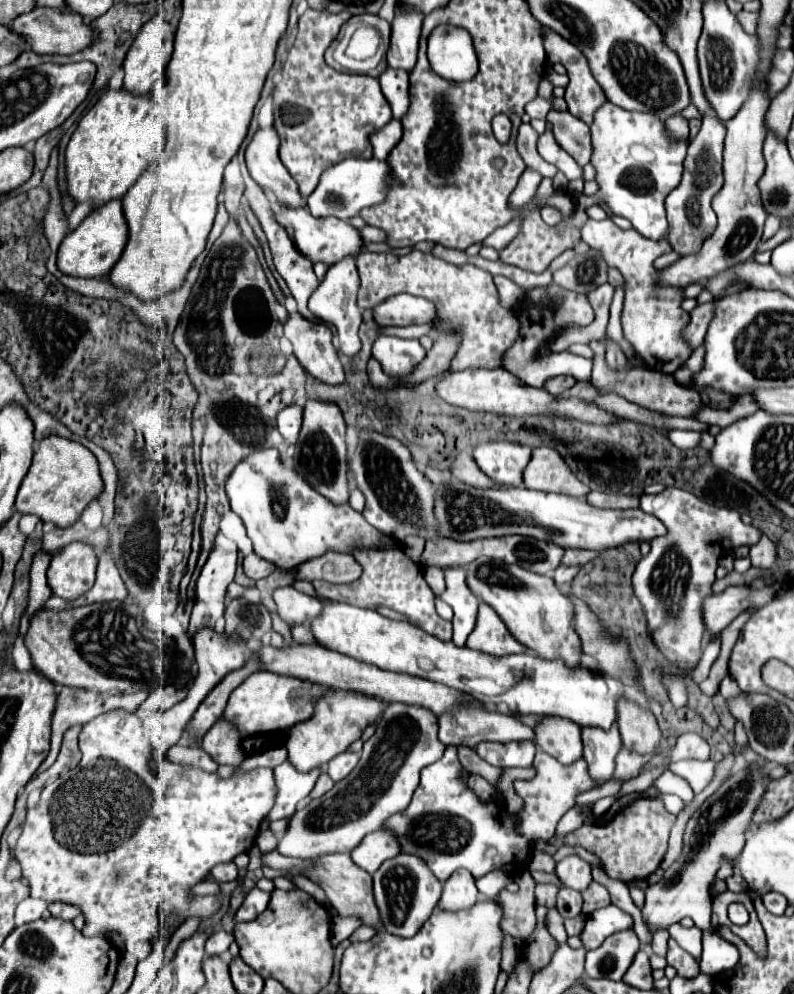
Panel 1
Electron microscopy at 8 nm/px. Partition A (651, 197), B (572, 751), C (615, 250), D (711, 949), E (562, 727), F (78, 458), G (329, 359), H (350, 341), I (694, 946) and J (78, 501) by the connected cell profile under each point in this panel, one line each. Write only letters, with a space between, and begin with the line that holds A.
A
B E
C
D
F J
G
H
I

